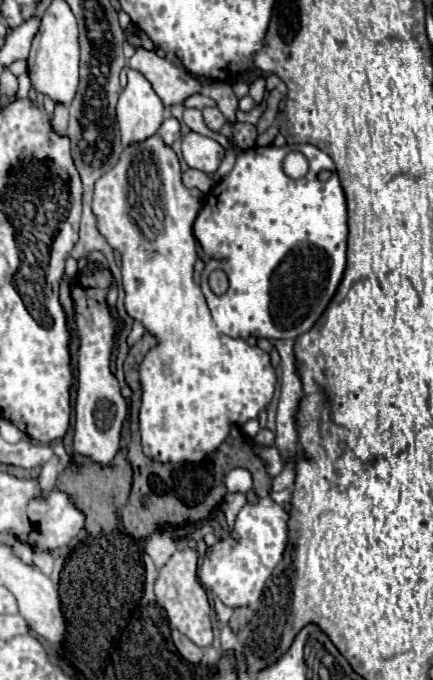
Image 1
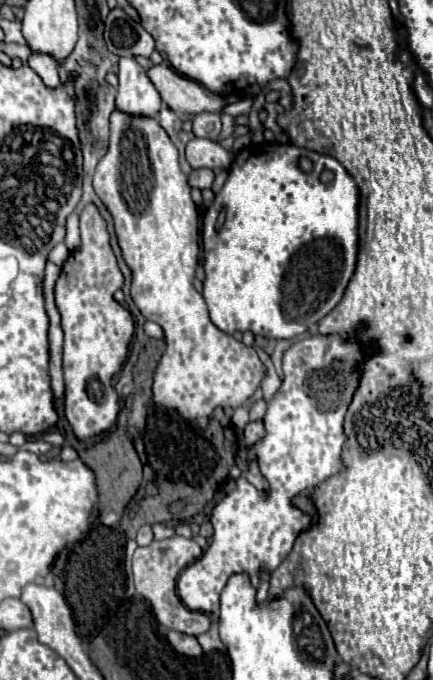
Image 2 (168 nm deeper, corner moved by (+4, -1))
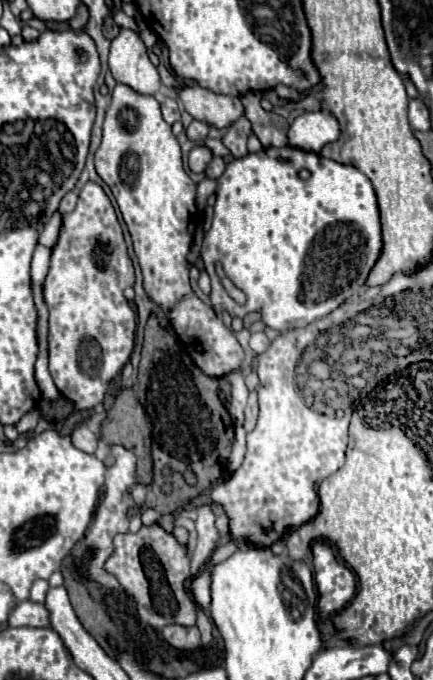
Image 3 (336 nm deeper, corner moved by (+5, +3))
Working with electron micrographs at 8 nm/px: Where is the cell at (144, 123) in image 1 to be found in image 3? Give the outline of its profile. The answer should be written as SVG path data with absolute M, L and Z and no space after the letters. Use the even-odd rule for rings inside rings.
M120 30L120 36L110 46L110 72L118 84L126 84L138 94L154 96L160 88L156 66L146 54L146 46L134 30Z

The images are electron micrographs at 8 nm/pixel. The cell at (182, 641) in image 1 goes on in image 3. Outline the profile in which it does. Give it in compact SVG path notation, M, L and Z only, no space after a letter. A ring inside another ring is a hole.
M172 624L172 626L166 626L162 630L166 642L178 650L194 650L200 646L200 632L196 626L192 628L186 628L186 626L178 626L178 624Z

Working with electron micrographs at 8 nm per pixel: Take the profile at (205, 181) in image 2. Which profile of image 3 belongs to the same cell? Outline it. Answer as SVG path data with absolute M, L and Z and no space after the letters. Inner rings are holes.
M216 156L216 158L212 158L212 162L208 164L204 174L206 174L206 178L220 178L222 172L224 172L224 160Z

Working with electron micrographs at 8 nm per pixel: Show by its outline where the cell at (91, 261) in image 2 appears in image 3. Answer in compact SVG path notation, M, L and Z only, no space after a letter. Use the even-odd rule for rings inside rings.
M86 182L84 188L80 190L74 212L62 218L60 238L52 250L50 272L44 282L44 300L50 310L50 334L48 334L50 372L60 394L74 404L76 412L90 410L96 404L100 404L108 392L110 380L130 360L134 348L136 314L122 292L126 286L132 284L134 284L134 266L132 260L128 258L126 242L118 218L114 214L114 208L98 184Z

